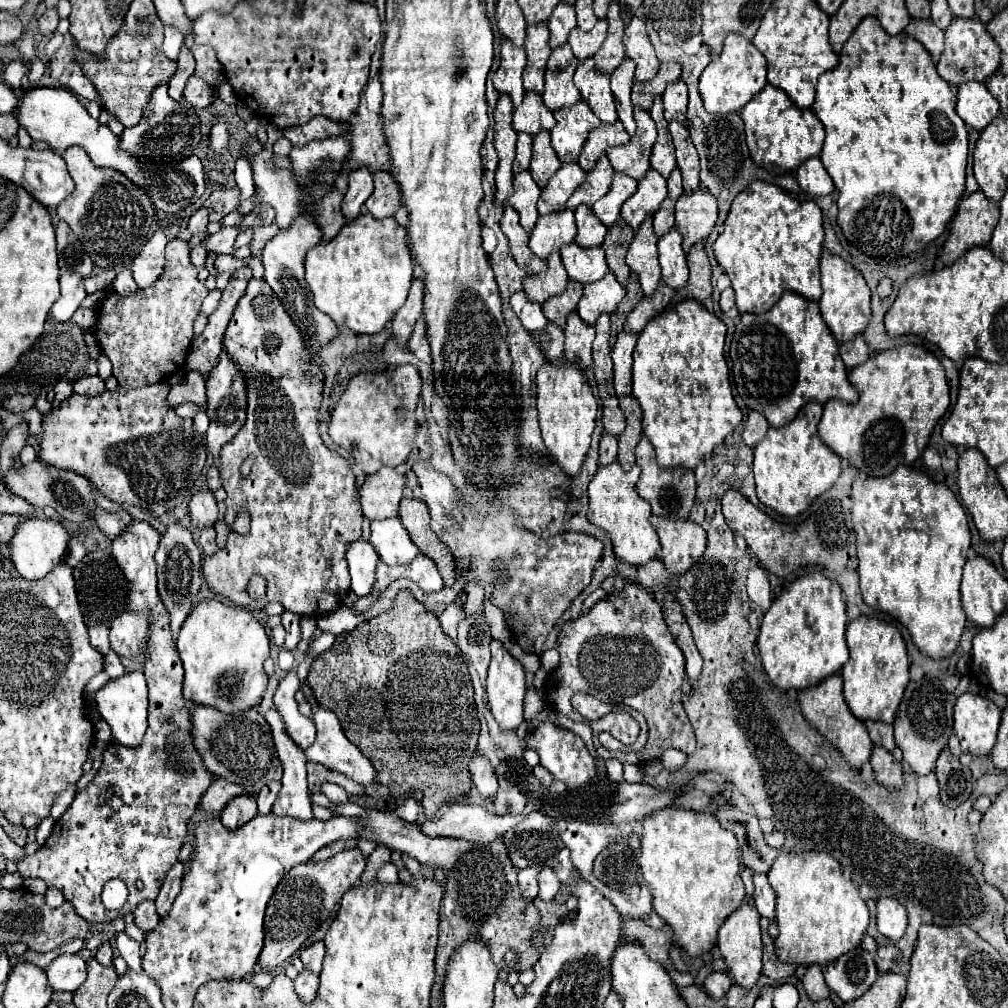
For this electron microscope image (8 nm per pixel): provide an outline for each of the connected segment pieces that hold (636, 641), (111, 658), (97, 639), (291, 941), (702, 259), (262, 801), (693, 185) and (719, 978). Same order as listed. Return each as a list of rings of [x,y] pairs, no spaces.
[[[628,582],[622,592],[608,594],[602,602],[594,604],[588,614],[564,622],[558,632],[558,652],[560,662],[546,682],[546,700],[554,710],[564,716],[576,714],[570,704],[572,696],[576,692],[588,692],[598,700],[634,708],[644,714],[648,722],[648,742],[640,752],[610,752],[594,740],[596,752],[604,760],[618,758],[620,762],[642,766],[658,760],[668,748],[678,748],[684,754],[694,752],[696,736],[682,706],[684,656],[668,632],[662,608],[642,586]]]
[[[108,652],[106,656],[104,656],[104,672],[110,676],[110,678],[118,678],[118,676],[122,676],[126,670],[124,670],[124,666],[120,664],[120,658],[118,658],[118,654],[116,652]]]
[[[94,626],[94,628],[90,628],[90,644],[92,644],[100,654],[106,654],[106,652],[110,650],[108,628],[106,628],[106,626]]]
[[[360,848],[342,850],[324,862],[306,862],[286,872],[268,902],[264,918],[264,948],[258,956],[260,968],[280,968],[290,956],[294,956],[302,944],[328,920],[344,892],[360,882],[360,874],[366,868],[366,856]]]
[[[696,244],[690,254],[688,254],[688,268],[690,268],[690,280],[686,284],[688,298],[694,298],[698,302],[704,302],[706,298],[712,296],[712,286],[710,286],[710,260],[702,244]]]
[[[270,782],[270,784],[266,784],[266,786],[260,790],[260,794],[256,796],[258,814],[268,814],[268,812],[272,812],[272,804],[274,804],[278,792],[280,792],[280,782]]]
[[[674,120],[668,124],[668,128],[672,134],[674,146],[676,146],[676,160],[678,160],[680,172],[682,172],[682,180],[684,180],[684,194],[690,194],[700,188],[698,154],[696,154],[696,148],[690,140],[690,132],[686,126],[682,126],[680,122]]]
[[[712,972],[704,980],[704,990],[708,992],[710,998],[716,998],[716,1000],[720,1000],[720,996],[726,996],[726,992],[730,990],[730,986],[732,986],[732,980],[724,972]]]

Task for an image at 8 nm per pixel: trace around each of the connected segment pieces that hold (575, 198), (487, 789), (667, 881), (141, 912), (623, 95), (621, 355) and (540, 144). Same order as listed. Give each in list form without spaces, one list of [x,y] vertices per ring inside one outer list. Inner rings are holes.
[[[602,156],[602,158],[598,160],[596,168],[586,174],[586,182],[570,196],[568,208],[570,208],[570,210],[576,210],[580,204],[592,208],[592,204],[594,204],[596,200],[600,200],[600,198],[608,192],[608,188],[610,188],[610,184],[612,184],[612,176],[614,176],[614,168],[612,168],[612,164],[608,162],[608,158]]]
[[[476,752],[470,762],[470,772],[472,772],[472,780],[474,780],[474,786],[480,792],[480,796],[494,800],[496,790],[498,790],[498,780],[496,780],[496,774],[494,774],[488,758],[482,758]]]
[[[664,808],[644,818],[642,822],[642,852],[640,852],[640,870],[646,880],[646,886],[652,892],[652,908],[656,914],[672,928],[674,940],[686,950],[688,956],[696,958],[712,950],[716,944],[720,924],[744,902],[744,884],[740,878],[740,846],[732,832],[724,830],[718,820],[708,812],[694,812],[684,808]]]
[[[144,900],[142,904],[138,904],[138,908],[134,910],[134,922],[136,922],[136,926],[138,928],[142,928],[142,930],[154,930],[156,928],[156,924],[158,924],[158,912],[156,912],[156,906],[154,906],[154,902],[152,900]]]
[[[624,58],[624,62],[610,74],[610,84],[616,98],[618,120],[624,124],[626,132],[634,136],[636,122],[632,118],[632,102],[630,102],[630,90],[634,84],[634,62],[630,58]]]
[[[620,332],[616,346],[612,350],[614,362],[614,390],[616,396],[632,394],[632,352],[638,336],[632,332]]]
[[[538,132],[534,136],[534,144],[532,144],[532,164],[530,164],[530,174],[534,178],[534,182],[544,188],[548,184],[548,180],[552,178],[552,174],[560,168],[560,160],[550,144],[550,134],[548,132]]]

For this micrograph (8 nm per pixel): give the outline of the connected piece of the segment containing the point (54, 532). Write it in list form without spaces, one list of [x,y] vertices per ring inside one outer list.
[[[28,518],[24,520],[14,538],[12,538],[12,562],[16,572],[26,578],[26,580],[38,580],[44,578],[62,558],[64,552],[68,550],[68,540],[70,540],[70,532],[56,520],[48,520],[48,518]]]

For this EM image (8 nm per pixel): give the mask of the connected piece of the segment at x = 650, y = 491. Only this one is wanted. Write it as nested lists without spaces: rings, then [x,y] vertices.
[[[642,436],[642,440],[638,442],[636,464],[642,468],[642,474],[640,474],[640,480],[636,484],[636,490],[652,506],[652,514],[664,516],[664,518],[680,518],[680,520],[688,518],[688,514],[692,510],[692,504],[694,504],[694,494],[696,494],[694,472],[692,470],[684,470],[684,468],[662,470],[656,464],[654,448],[652,448],[652,444],[650,444],[650,440],[646,436]]]

